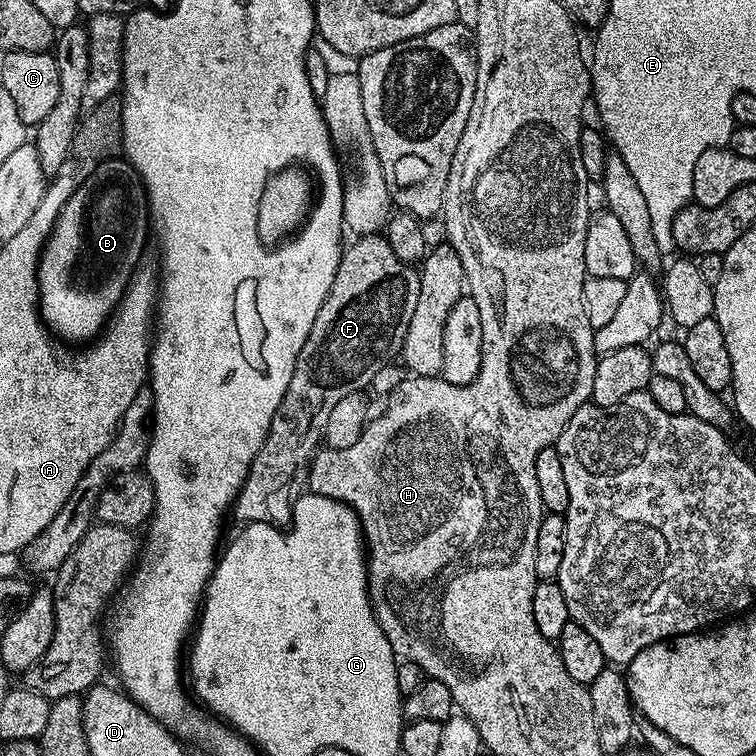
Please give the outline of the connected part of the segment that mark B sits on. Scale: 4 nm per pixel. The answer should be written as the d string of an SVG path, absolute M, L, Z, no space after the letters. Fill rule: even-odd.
M113 158L104 160L101 164L95 165L89 172L92 173L90 173L89 176L87 173L87 175L81 179L78 190L74 190L74 194L66 202L64 209L60 211L60 217L52 227L52 233L49 234L48 241L44 244L44 252L40 255L40 269L36 275L38 278L38 286L40 287L40 315L45 325L47 325L57 337L60 335L61 338L59 337L59 339L64 342L72 342L68 340L92 342L104 331L112 313L115 312L120 304L120 299L124 296L124 292L128 288L128 283L137 271L138 265L136 265L136 263L139 262L140 255L144 252L144 243L148 240L148 232L150 236L150 205L148 202L148 193L144 190L144 182L140 179L140 175L136 173L136 169L128 163L127 159Z

